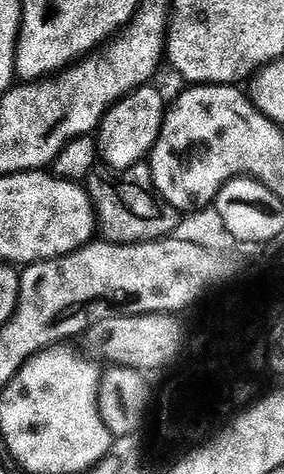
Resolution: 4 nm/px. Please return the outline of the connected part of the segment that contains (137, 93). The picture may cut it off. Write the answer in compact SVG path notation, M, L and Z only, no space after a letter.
M155 87L135 89L127 97L109 109L102 119L96 133L96 140L103 162L107 161L114 169L130 169L137 161L145 162L149 158L156 139L162 130L162 121L166 117L168 101Z

